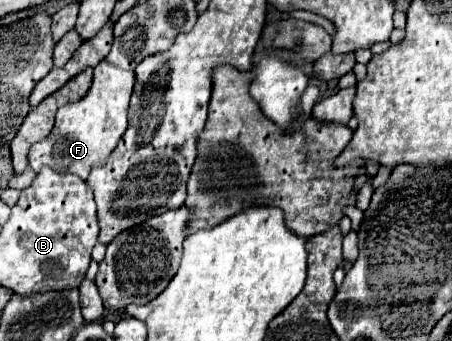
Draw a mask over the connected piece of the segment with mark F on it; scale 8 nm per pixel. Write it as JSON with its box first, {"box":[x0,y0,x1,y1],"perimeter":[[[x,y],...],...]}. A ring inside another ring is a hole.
{"box":[29,61,135,181],"perimeter":[[[101,61],[95,67],[93,85],[77,103],[61,105],[55,117],[55,127],[47,135],[47,139],[35,143],[29,151],[29,165],[37,173],[43,165],[49,165],[59,173],[75,173],[87,181],[91,169],[95,165],[105,163],[109,153],[115,149],[117,141],[123,137],[127,129],[127,107],[135,85],[135,73],[119,67],[111,67],[111,63]]]}

